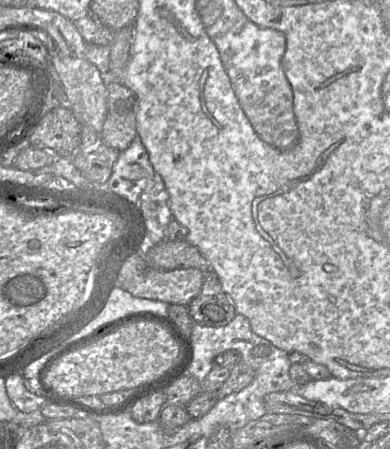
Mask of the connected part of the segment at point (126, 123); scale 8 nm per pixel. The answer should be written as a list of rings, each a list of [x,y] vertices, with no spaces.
[[[107,79],[107,115],[100,142],[118,152],[126,150],[137,135],[138,99],[121,80]]]

